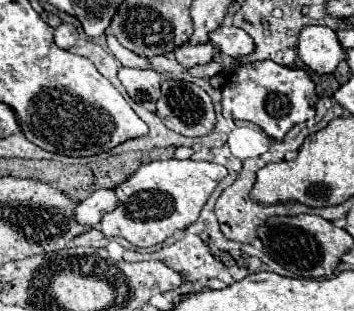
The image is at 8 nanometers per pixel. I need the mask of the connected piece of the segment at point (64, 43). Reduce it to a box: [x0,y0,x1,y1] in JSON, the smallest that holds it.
[55,23,79,49]

